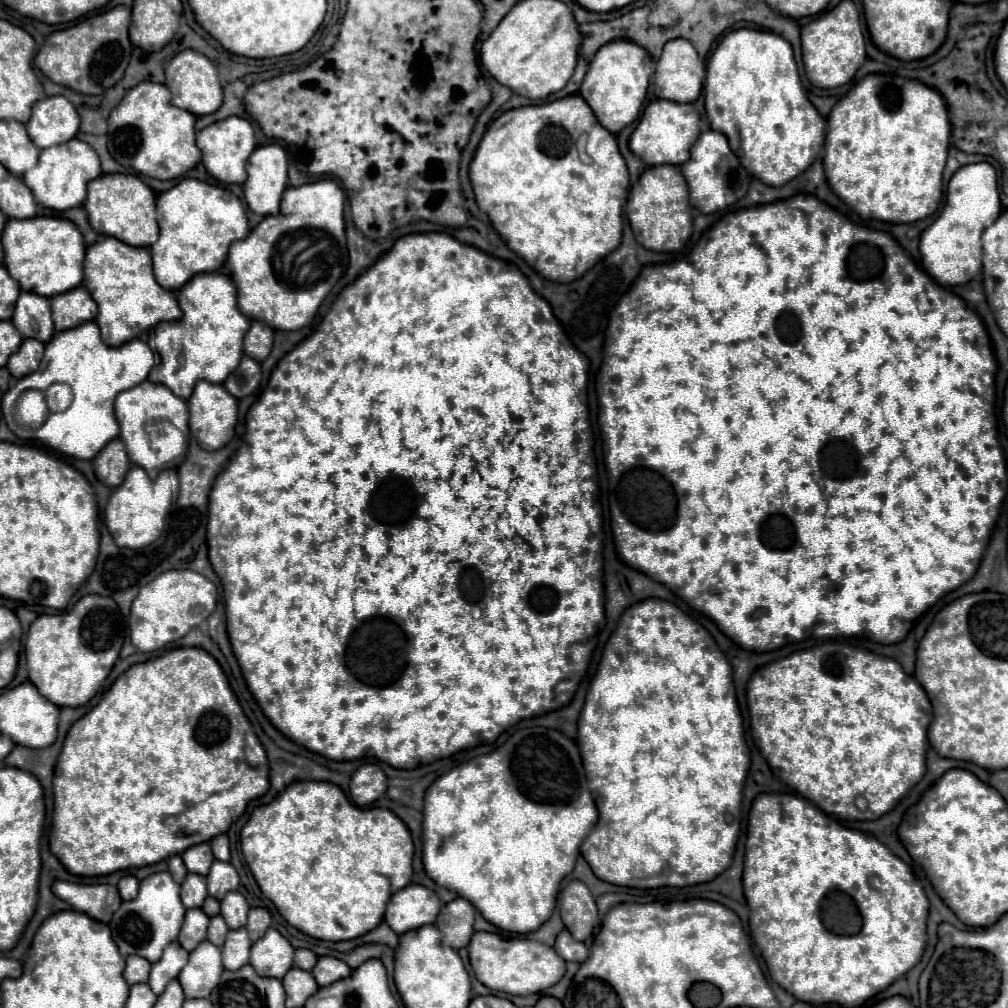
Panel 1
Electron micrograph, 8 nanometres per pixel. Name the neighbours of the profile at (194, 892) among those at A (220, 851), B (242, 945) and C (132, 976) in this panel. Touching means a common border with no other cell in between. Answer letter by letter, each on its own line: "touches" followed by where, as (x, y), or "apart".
A: apart
B: apart
C: apart

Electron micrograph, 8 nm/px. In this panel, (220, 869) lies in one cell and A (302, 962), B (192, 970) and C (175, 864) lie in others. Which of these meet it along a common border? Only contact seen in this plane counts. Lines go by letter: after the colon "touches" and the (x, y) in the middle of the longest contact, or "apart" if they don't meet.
A: apart
B: apart
C: apart

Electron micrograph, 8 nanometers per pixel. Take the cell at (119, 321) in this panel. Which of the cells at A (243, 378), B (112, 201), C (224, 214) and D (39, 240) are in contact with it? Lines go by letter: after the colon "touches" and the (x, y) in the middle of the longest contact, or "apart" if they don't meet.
A: apart
B: touches (123, 241)
C: touches (154, 274)
D: touches (82, 265)

